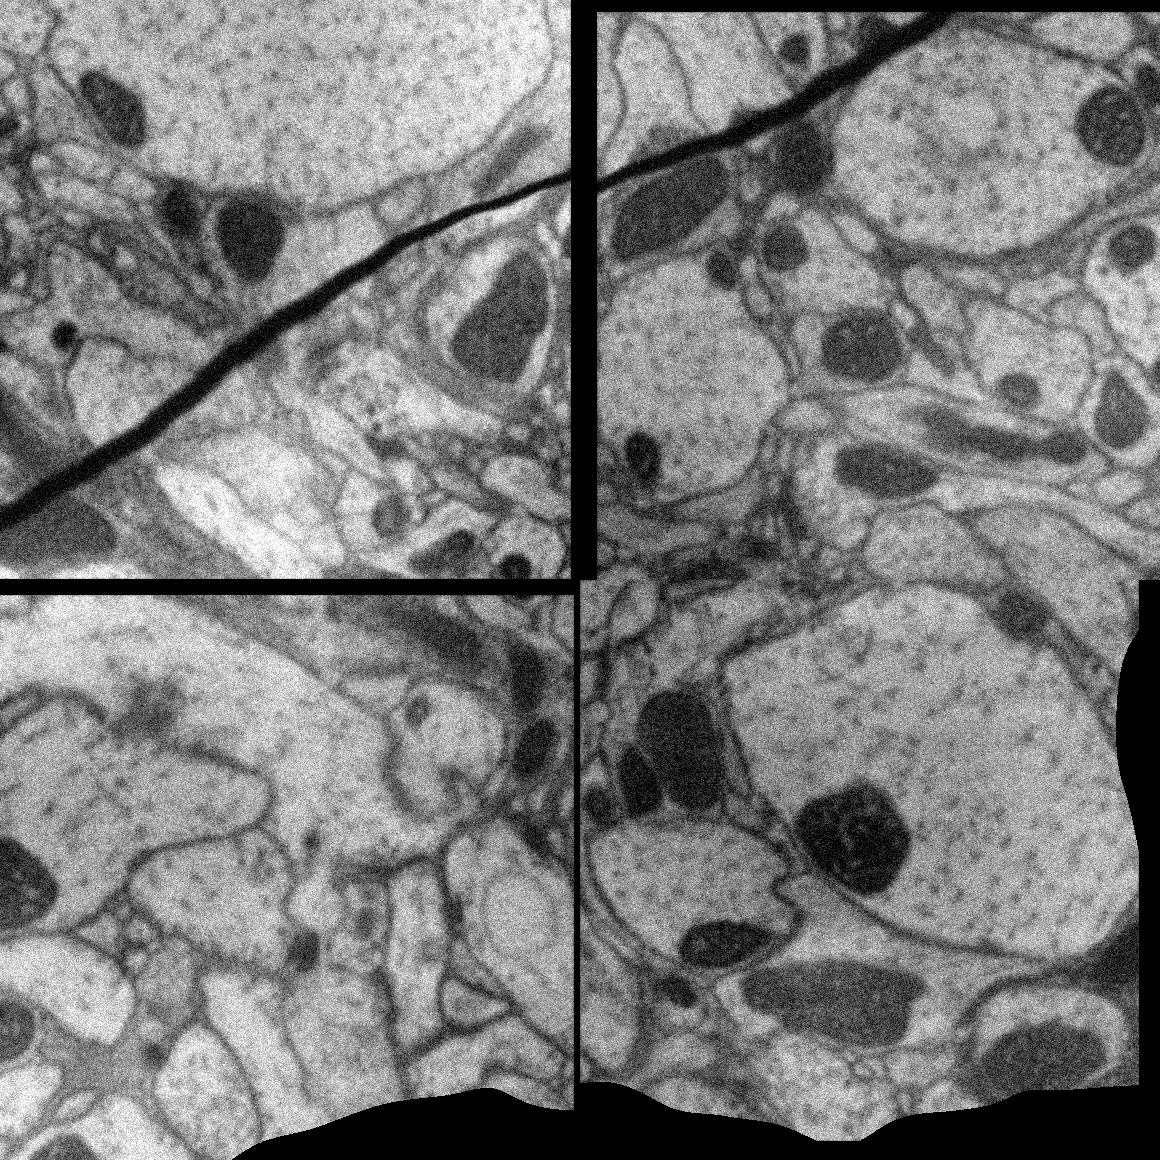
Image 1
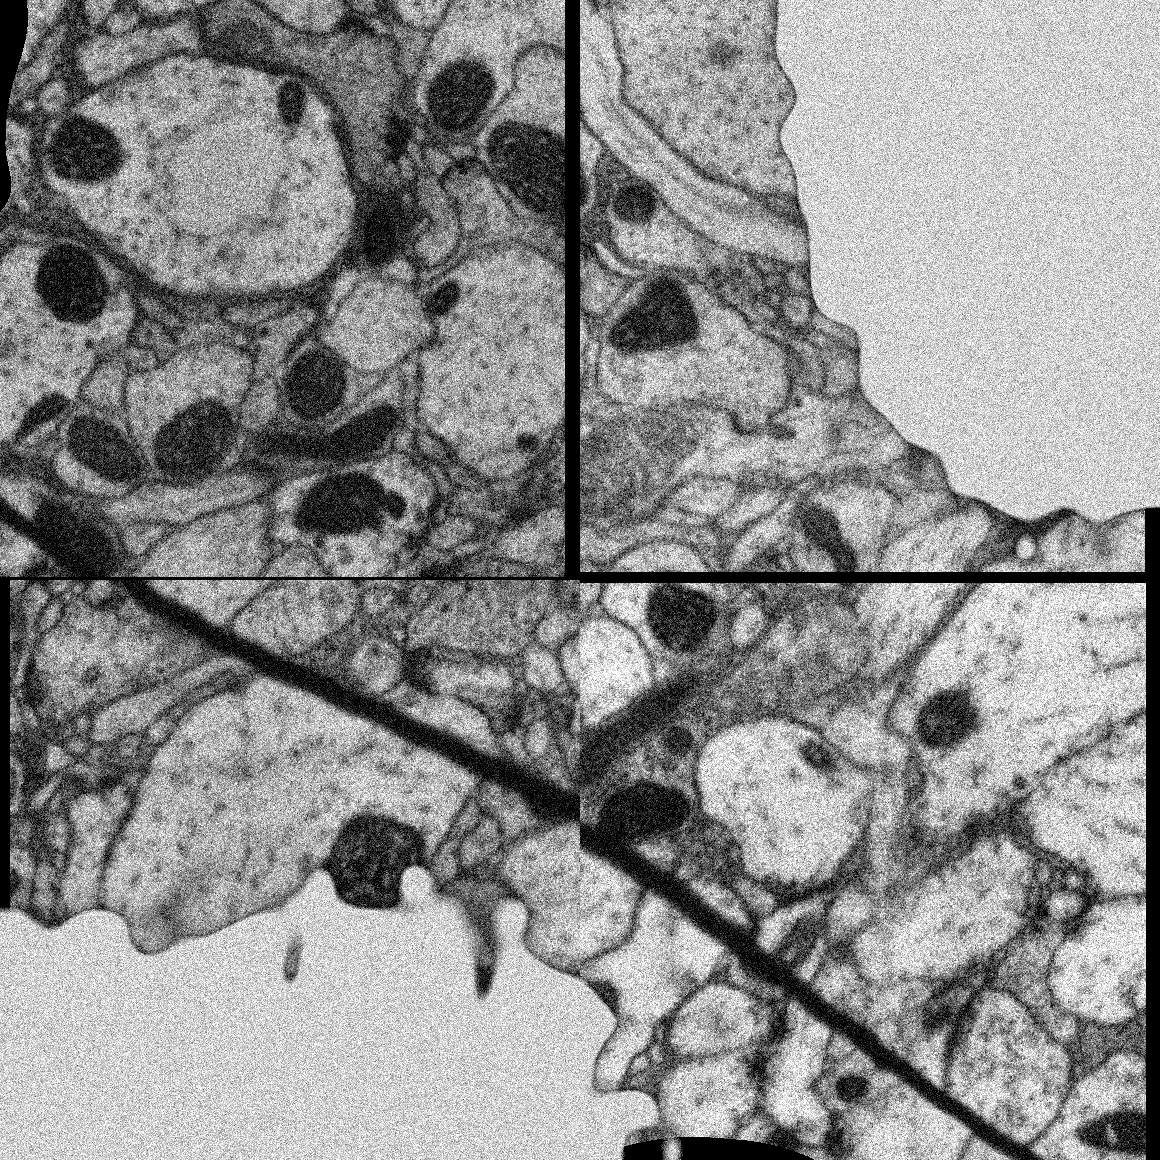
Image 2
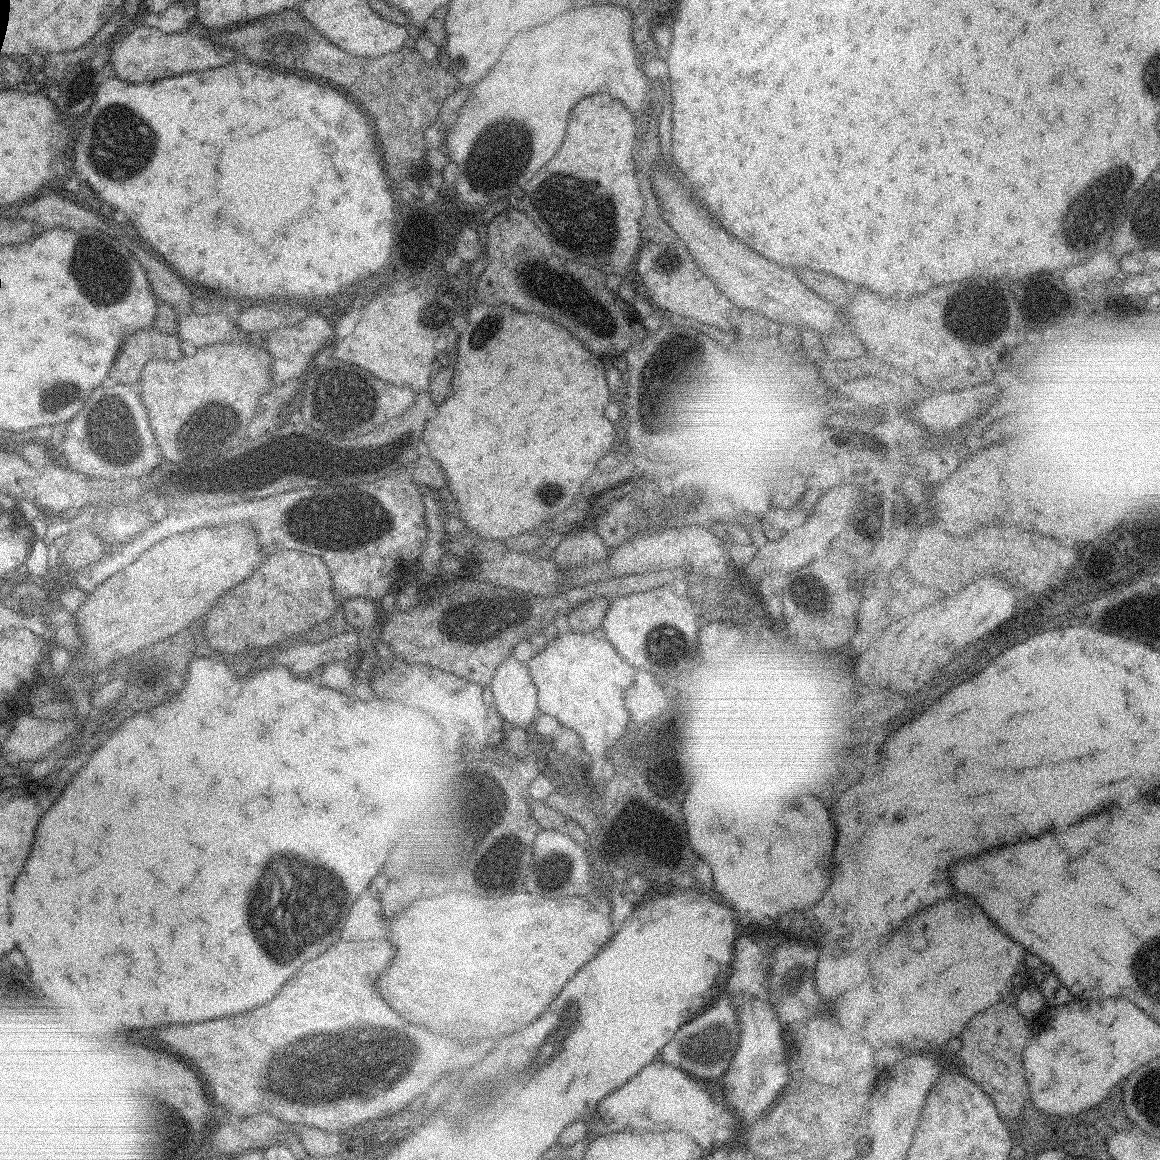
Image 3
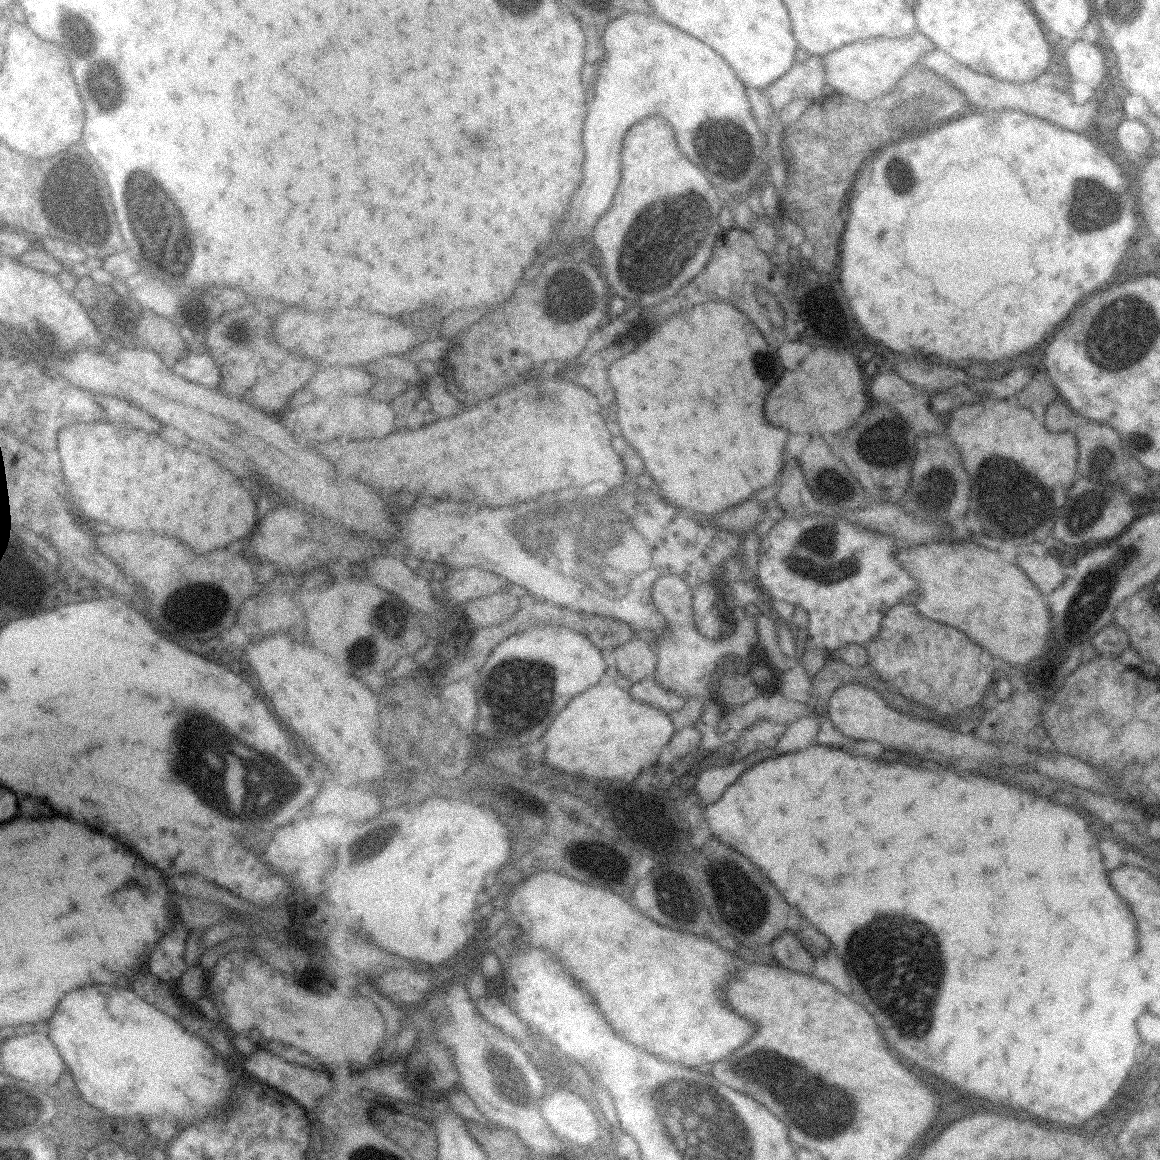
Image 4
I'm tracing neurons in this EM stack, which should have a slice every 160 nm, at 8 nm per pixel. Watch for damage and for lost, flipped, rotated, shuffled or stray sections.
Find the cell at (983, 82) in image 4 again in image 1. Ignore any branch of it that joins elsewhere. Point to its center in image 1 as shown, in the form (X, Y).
(1096, 31)

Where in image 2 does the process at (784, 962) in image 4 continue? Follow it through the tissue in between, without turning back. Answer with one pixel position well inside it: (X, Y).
(472, 850)

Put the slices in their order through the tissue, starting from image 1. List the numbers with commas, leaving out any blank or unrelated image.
1, 3, 2, 4

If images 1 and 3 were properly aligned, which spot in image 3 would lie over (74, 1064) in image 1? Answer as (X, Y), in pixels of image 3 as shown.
(1086, 1123)

